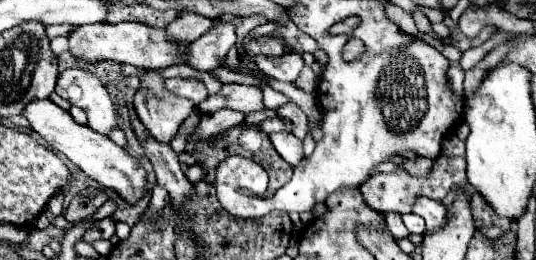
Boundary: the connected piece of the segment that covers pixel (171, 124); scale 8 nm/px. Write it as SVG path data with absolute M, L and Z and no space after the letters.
M144 70L142 84L146 90L134 94L134 108L150 134L160 142L170 144L180 124L196 110L196 104L166 92L164 78L156 74L156 70Z

